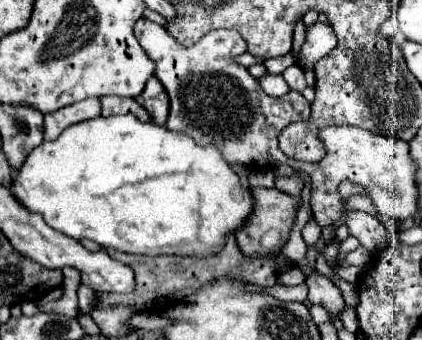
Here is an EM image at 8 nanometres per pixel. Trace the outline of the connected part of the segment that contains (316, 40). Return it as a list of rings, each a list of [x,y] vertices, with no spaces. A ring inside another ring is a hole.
[[[313,23],[305,31],[305,43],[301,47],[301,65],[303,69],[313,69],[313,63],[325,57],[331,49],[335,49],[337,39],[333,29],[327,23]]]

